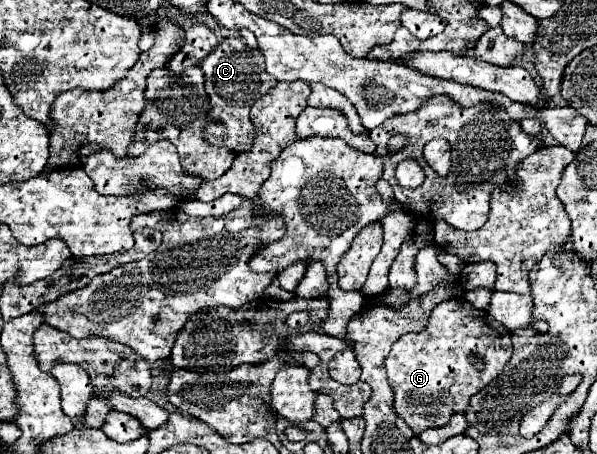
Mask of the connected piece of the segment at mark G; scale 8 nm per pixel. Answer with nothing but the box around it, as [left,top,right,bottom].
[386,298,510,434]

